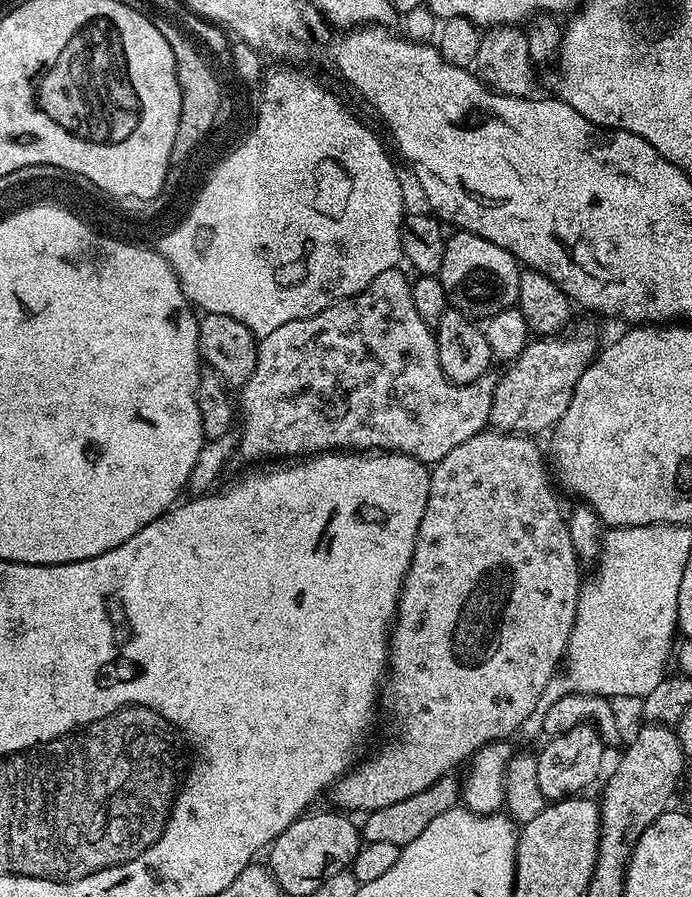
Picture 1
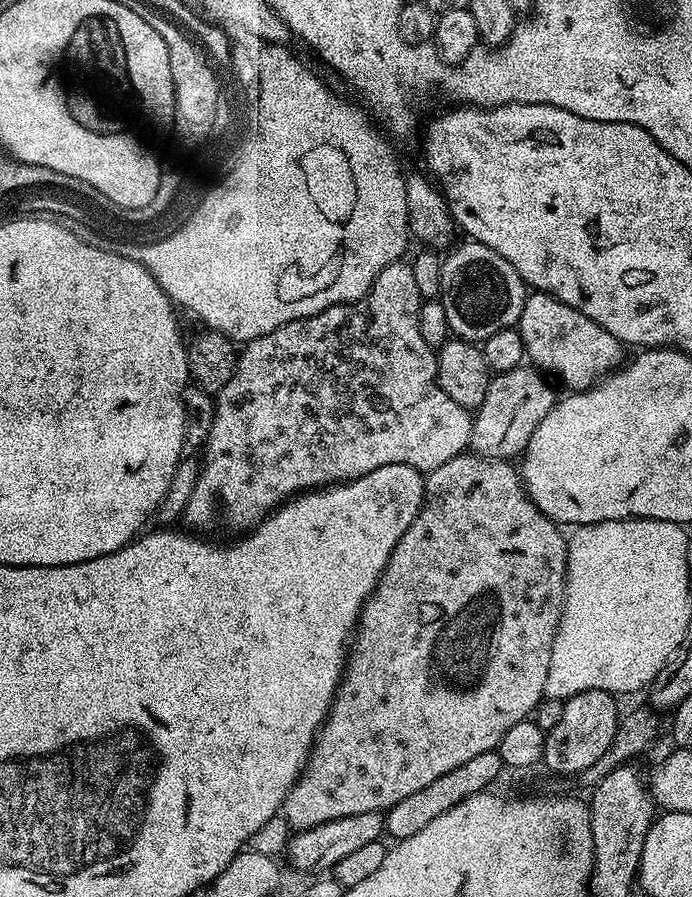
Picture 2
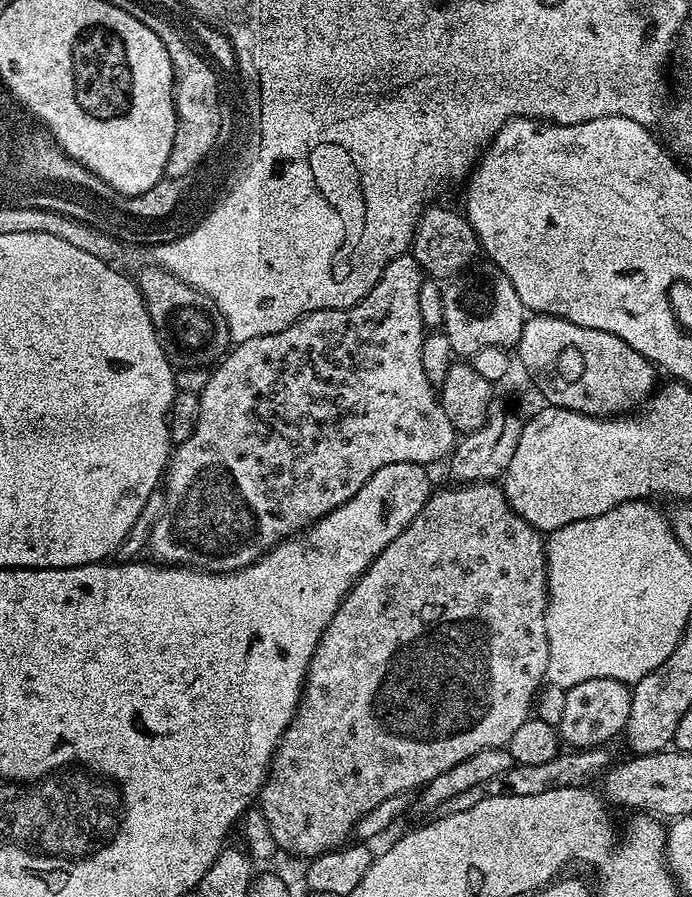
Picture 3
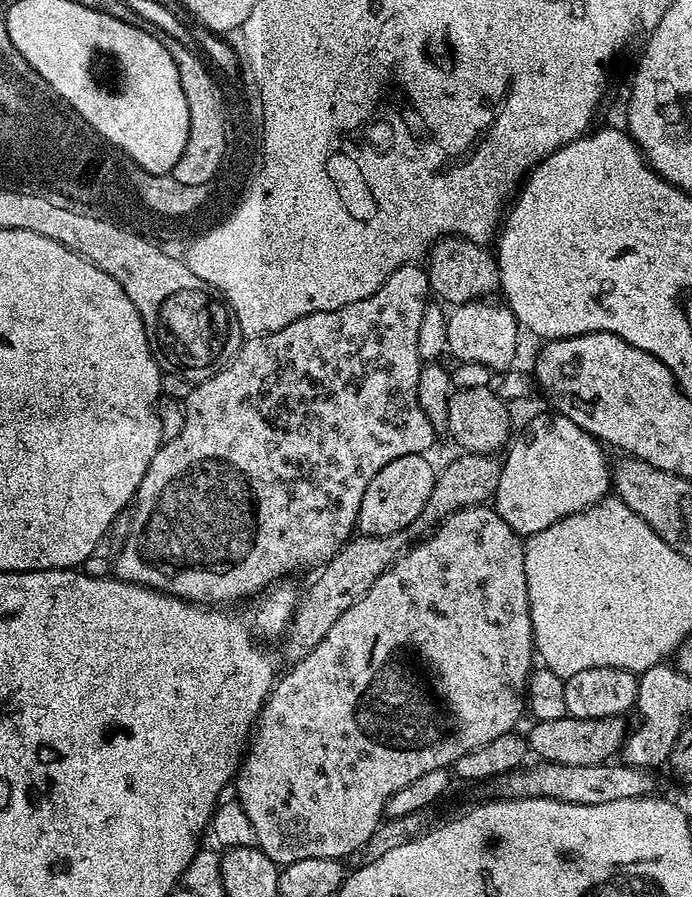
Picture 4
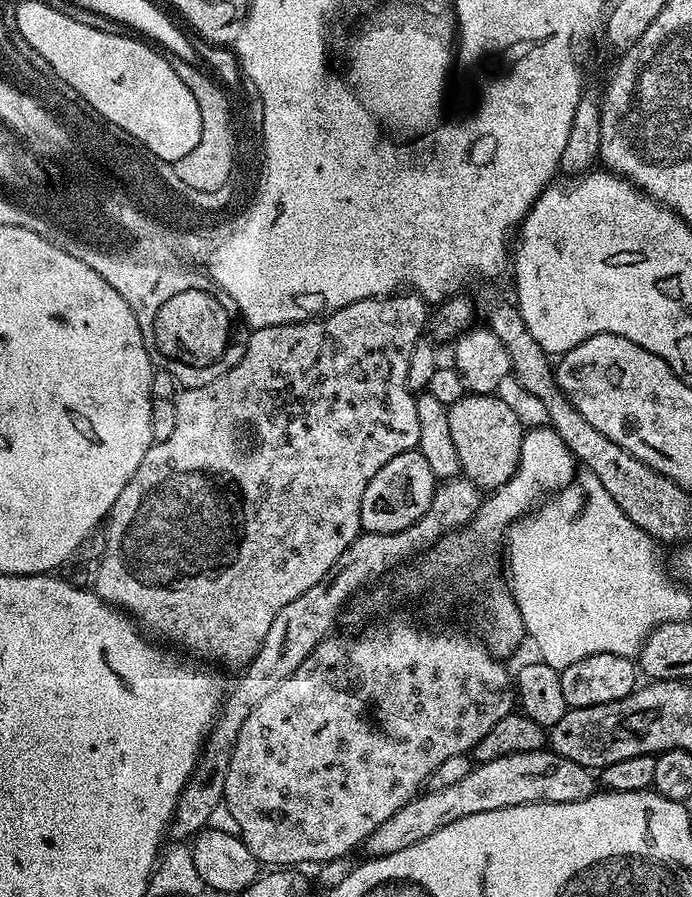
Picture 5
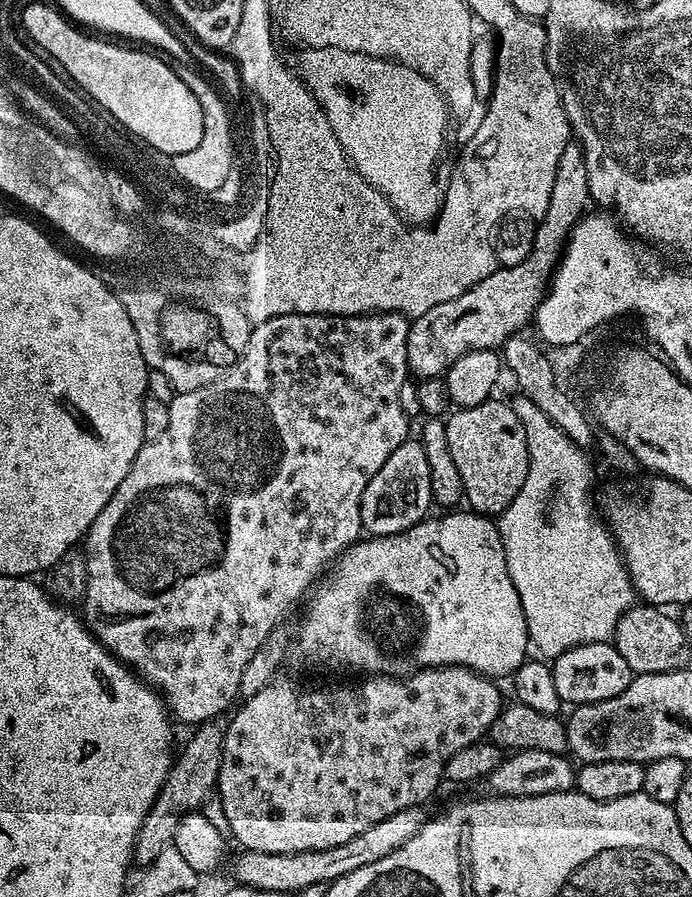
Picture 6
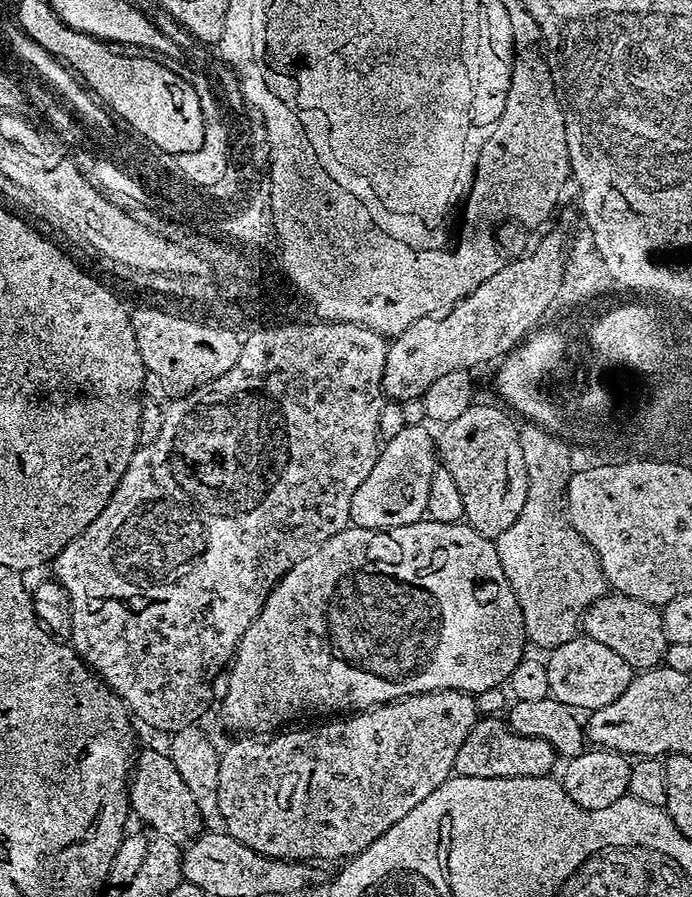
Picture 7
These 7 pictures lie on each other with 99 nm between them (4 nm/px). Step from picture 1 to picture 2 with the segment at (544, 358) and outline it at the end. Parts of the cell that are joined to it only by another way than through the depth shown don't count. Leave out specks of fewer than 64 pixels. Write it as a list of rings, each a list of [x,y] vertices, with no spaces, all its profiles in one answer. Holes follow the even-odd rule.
[[[521,366],[493,375],[488,381],[486,398],[482,398],[472,418],[471,451],[494,460],[511,461],[519,457],[530,442],[530,434],[538,430],[538,422],[556,405],[558,392],[548,383],[549,377],[535,366]]]

